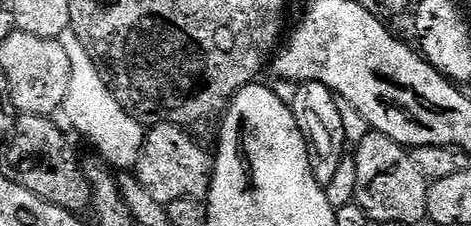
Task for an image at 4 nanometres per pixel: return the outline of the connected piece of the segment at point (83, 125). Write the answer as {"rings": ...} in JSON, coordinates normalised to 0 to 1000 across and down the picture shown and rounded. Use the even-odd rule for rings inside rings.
{"rings":[[[140,133],[121,181],[134,199],[138,230],[146,230],[146,301],[151,305],[146,407],[130,473],[130,509],[134,504],[136,522],[132,535],[144,562],[151,553],[180,624],[193,628],[195,655],[204,664],[195,668],[229,735],[253,761],[285,757],[291,690],[299,690],[299,637],[308,588],[306,544],[282,509],[270,504],[265,478],[248,460],[234,381],[210,332],[210,310],[155,137]]]}

